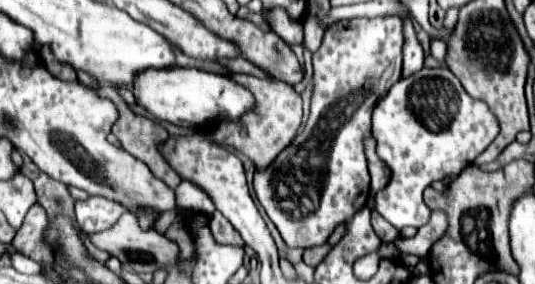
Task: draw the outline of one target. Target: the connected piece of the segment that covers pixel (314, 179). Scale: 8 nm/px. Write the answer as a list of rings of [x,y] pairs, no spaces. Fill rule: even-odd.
[[[399,16],[341,20],[325,30],[323,44],[313,54],[313,100],[311,116],[303,134],[297,134],[297,138],[279,154],[279,160],[275,160],[267,172],[255,172],[253,180],[257,200],[291,248],[325,244],[337,224],[347,222],[357,208],[365,206],[369,198],[365,138],[371,134],[371,112],[389,88],[401,80],[403,42],[403,20]]]

